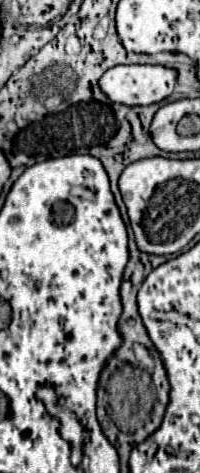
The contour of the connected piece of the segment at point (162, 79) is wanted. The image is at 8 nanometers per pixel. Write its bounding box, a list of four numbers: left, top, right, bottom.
[100,65,178,105]

